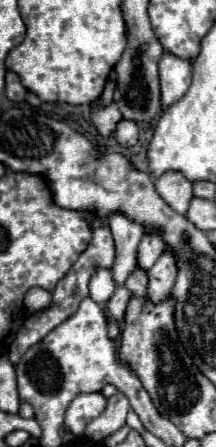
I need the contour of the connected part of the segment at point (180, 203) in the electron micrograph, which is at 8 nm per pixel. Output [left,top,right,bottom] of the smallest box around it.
[155,171,193,215]

